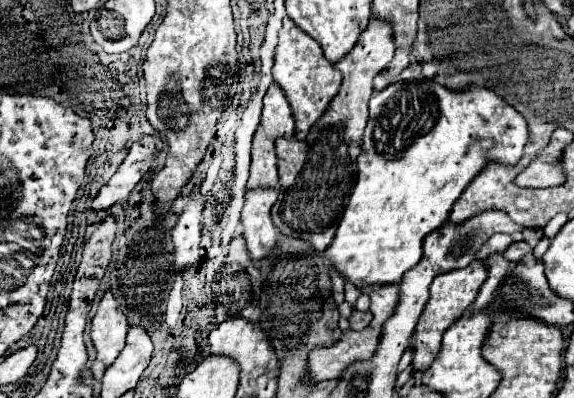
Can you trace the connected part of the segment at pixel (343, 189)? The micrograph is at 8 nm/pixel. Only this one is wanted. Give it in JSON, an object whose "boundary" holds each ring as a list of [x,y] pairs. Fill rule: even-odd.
{"boundary":[[[371,19],[353,51],[335,63],[335,67],[343,73],[341,89],[329,103],[321,121],[313,125],[305,143],[281,139],[275,145],[279,159],[279,189],[283,193],[279,193],[279,199],[271,209],[273,223],[283,235],[301,239],[315,251],[323,251],[333,239],[341,213],[353,191],[357,177],[355,159],[359,155],[367,123],[367,101],[373,93],[373,77],[391,63],[393,51],[395,45],[389,25]]]}

